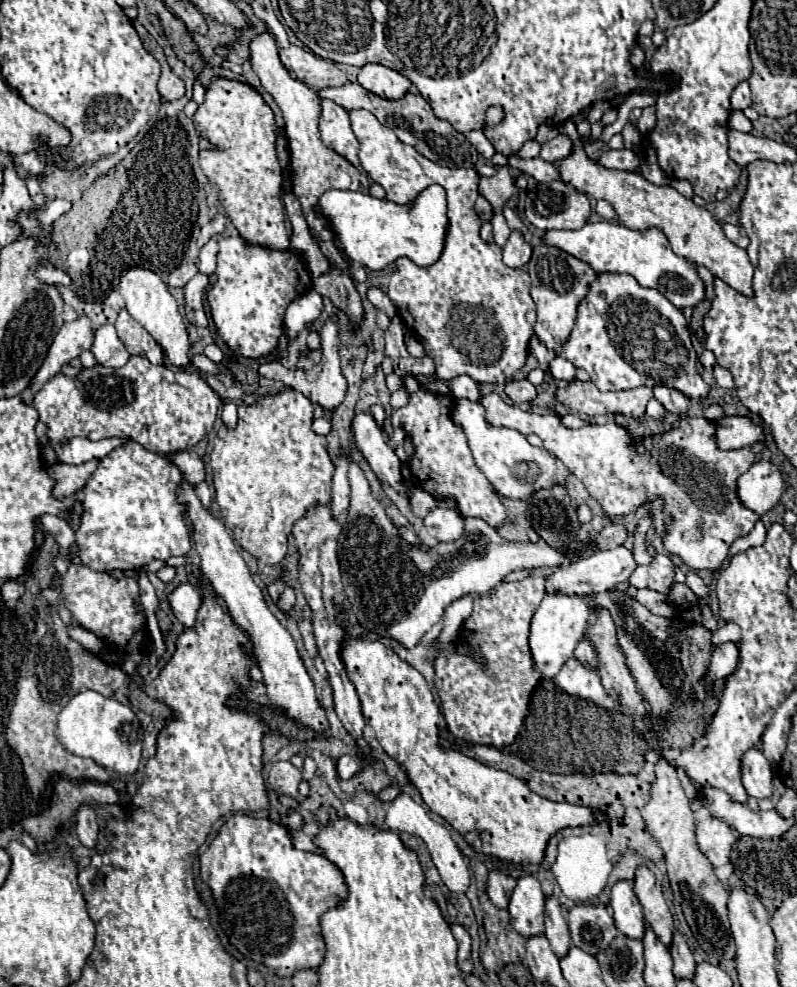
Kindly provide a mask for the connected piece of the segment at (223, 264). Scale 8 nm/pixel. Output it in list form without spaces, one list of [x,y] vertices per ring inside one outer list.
[[[220,237],[218,245],[216,283],[212,283],[208,291],[208,303],[218,335],[234,353],[264,357],[278,345],[286,307],[306,293],[306,289],[312,289],[310,273],[306,271],[304,261],[292,251],[246,247],[242,237]]]

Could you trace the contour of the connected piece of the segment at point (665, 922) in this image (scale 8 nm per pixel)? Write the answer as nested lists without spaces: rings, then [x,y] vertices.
[[[640,865],[634,873],[634,893],[640,899],[642,907],[644,907],[644,917],[646,921],[652,925],[654,933],[658,935],[658,939],[670,947],[672,943],[672,929],[674,929],[674,921],[672,921],[672,913],[664,901],[660,883],[656,881],[654,873]]]

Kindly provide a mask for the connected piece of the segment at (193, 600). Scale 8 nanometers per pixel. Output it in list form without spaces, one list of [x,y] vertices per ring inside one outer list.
[[[182,583],[168,595],[168,601],[170,601],[170,607],[172,607],[176,619],[180,623],[184,623],[186,627],[192,627],[196,621],[198,607],[202,603],[200,593],[190,583]]]

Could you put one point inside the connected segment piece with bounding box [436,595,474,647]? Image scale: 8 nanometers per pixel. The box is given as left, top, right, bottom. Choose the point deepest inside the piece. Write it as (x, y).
(459, 611)

